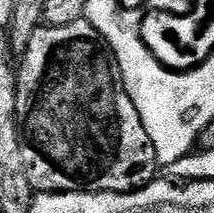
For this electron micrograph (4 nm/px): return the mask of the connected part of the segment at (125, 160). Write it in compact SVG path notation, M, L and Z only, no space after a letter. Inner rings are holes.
M86 18L73 21L69 25L40 25L29 37L29 45L21 52L21 62L18 64L19 84L17 85L17 125L19 126L19 144L21 153L25 157L25 165L29 173L29 185L32 192L46 193L49 191L137 191L140 187L146 187L156 178L155 167L157 160L153 141L149 141L149 133L145 133L145 125L141 125L141 117L129 97L129 93L123 84L123 78L119 76L119 68L112 58L110 47L99 36L97 29L88 23Z

